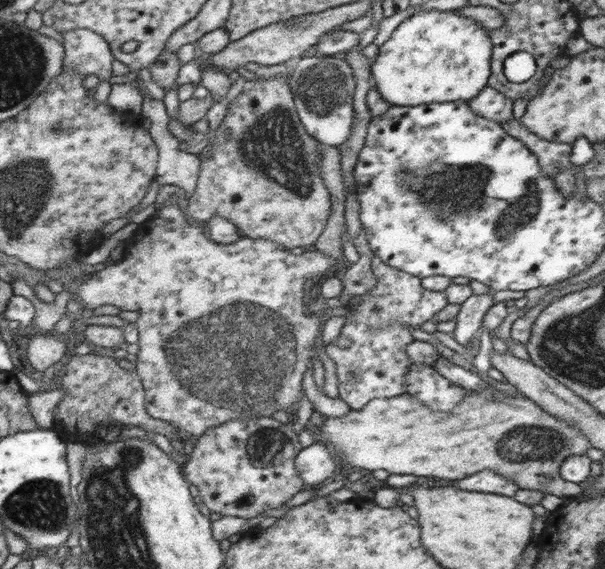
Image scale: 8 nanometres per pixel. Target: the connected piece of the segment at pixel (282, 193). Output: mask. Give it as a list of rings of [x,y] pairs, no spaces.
[[[279,76],[250,82],[226,108],[225,118],[209,150],[202,152],[195,190],[185,211],[194,222],[206,222],[220,216],[239,228],[243,237],[275,241],[282,248],[302,246],[310,249],[325,228],[330,208],[329,192],[317,175],[320,152],[318,143],[306,134],[294,106],[289,85]]]

